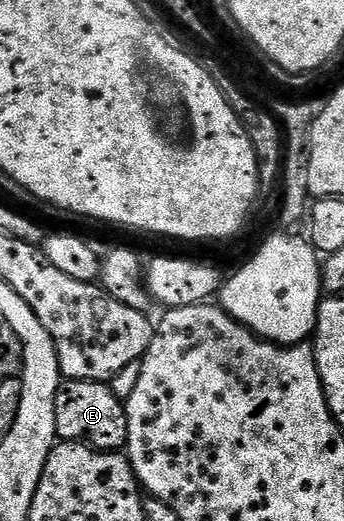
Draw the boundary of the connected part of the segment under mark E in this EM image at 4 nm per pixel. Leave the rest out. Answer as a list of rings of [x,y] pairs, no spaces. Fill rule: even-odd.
[[[63,380],[55,395],[55,435],[60,441],[87,444],[99,452],[119,452],[127,446],[127,409],[102,380]]]

